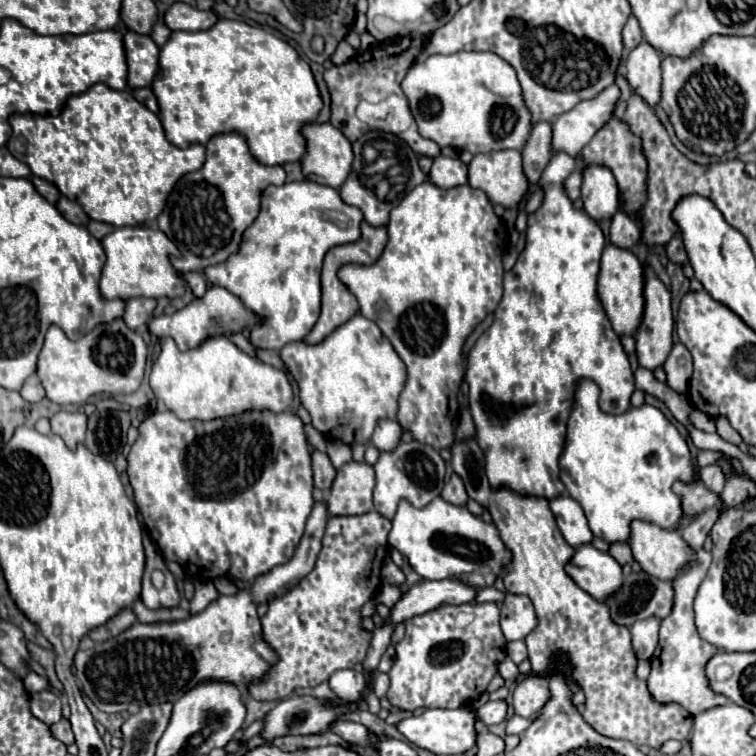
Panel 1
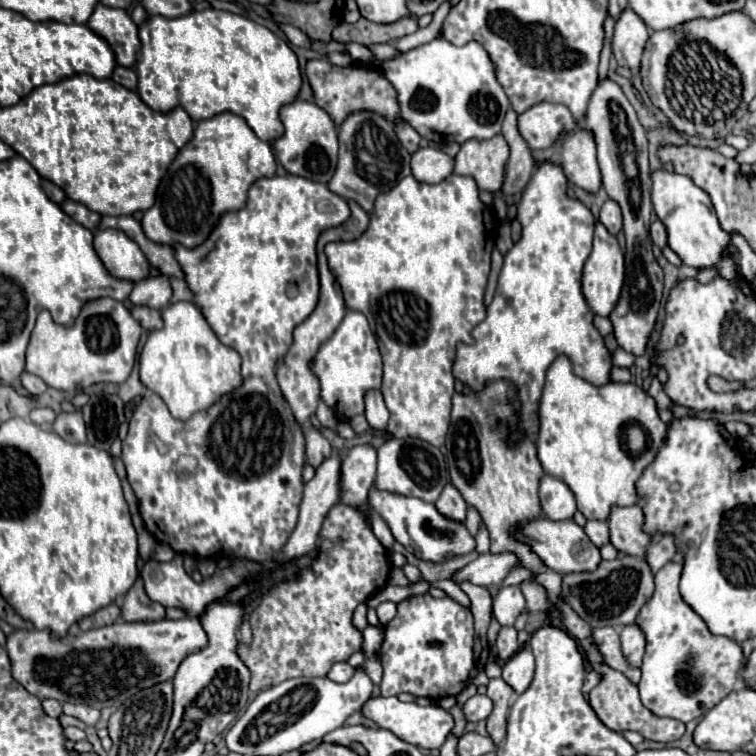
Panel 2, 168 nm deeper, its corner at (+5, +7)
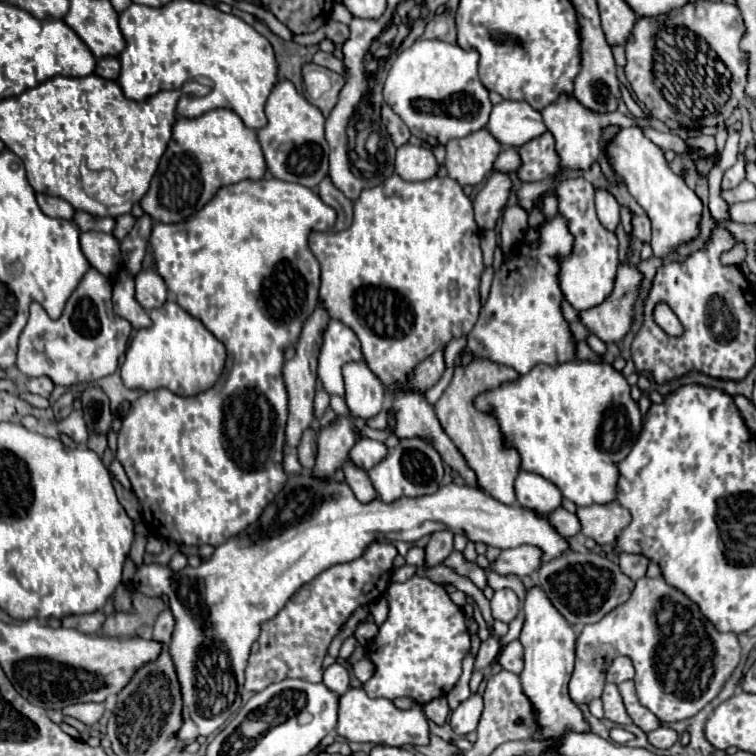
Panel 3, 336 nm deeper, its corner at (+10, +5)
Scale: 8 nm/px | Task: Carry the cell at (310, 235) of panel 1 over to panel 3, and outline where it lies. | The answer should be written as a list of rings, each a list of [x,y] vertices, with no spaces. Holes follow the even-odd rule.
[[[262,178],[262,180],[256,180],[256,182],[244,180],[244,182],[238,182],[238,184],[230,184],[230,186],[220,186],[216,196],[202,210],[198,210],[198,214],[192,214],[190,218],[186,218],[186,222],[178,222],[174,226],[166,226],[162,222],[156,222],[152,226],[150,248],[152,248],[156,272],[164,278],[170,294],[176,296],[176,302],[188,314],[202,320],[202,324],[226,346],[226,366],[224,366],[224,372],[222,372],[218,384],[214,384],[212,388],[198,392],[194,396],[172,394],[166,388],[146,392],[130,408],[130,412],[124,418],[122,428],[118,432],[116,458],[120,460],[120,464],[124,466],[128,478],[132,482],[132,490],[138,496],[140,506],[142,506],[142,520],[146,522],[146,526],[150,528],[152,534],[166,538],[166,540],[174,540],[176,544],[182,542],[186,546],[204,546],[204,544],[220,546],[230,536],[236,536],[248,524],[256,522],[260,518],[262,510],[282,490],[282,486],[286,482],[286,474],[282,470],[282,452],[284,452],[284,428],[286,428],[286,416],[288,416],[286,386],[284,386],[284,378],[282,378],[284,352],[286,352],[286,348],[296,344],[304,322],[308,320],[308,316],[318,306],[320,266],[318,266],[318,260],[314,258],[314,254],[308,250],[308,234],[314,232],[314,230],[318,230],[318,232],[330,230],[334,226],[334,222],[336,222],[336,212],[330,206],[326,206],[314,190],[310,190],[302,184],[282,182],[278,178],[270,178],[270,180]]]

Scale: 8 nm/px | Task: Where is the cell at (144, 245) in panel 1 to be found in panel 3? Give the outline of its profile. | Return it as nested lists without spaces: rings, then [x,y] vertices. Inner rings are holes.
[[[86,232],[86,234],[80,234],[80,246],[90,266],[94,266],[104,276],[114,274],[114,270],[120,264],[120,246],[114,236]]]

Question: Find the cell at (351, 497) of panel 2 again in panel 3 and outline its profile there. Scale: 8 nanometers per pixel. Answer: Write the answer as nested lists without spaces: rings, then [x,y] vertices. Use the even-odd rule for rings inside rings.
[[[360,438],[354,448],[350,450],[350,460],[360,466],[360,468],[366,468],[370,470],[372,466],[376,466],[382,458],[386,458],[388,454],[388,448],[384,442],[378,442],[378,440],[370,440],[370,438]]]

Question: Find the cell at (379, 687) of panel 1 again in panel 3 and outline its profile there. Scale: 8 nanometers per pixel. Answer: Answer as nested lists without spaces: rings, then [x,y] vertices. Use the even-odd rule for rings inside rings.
[[[362,658],[354,664],[354,676],[360,680],[360,682],[366,682],[370,676],[374,674],[374,664],[368,660],[368,658]]]

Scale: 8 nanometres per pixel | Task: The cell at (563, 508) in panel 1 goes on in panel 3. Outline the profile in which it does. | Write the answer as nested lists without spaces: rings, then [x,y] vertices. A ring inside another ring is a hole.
[[[520,470],[514,482],[514,492],[520,506],[538,512],[552,512],[562,504],[560,490],[550,480],[534,472]]]

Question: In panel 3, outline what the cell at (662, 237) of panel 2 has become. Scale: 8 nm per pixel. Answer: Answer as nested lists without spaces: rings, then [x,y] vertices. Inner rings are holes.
[[[632,212],[632,236],[642,242],[650,242],[650,220],[646,216]]]

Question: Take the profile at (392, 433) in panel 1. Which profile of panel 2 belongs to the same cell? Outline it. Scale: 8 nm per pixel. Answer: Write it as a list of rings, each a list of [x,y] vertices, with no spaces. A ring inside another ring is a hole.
[[[369,392],[365,396],[365,418],[369,422],[371,428],[375,430],[385,430],[387,428],[387,422],[389,422],[389,412],[387,412],[387,406],[383,402],[383,396],[381,392]]]

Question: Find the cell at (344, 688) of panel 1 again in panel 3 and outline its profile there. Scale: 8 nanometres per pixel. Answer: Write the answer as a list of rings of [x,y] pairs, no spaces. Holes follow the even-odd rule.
[[[334,662],[332,666],[328,666],[324,670],[324,680],[322,682],[328,690],[332,690],[336,694],[344,694],[350,688],[350,674],[342,664]]]

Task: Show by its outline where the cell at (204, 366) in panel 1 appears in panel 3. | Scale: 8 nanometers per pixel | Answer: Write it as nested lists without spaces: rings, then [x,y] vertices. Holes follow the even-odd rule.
[[[168,300],[162,308],[150,312],[152,326],[140,328],[132,338],[124,362],[120,366],[122,382],[128,388],[158,390],[168,388],[172,392],[192,396],[212,386],[222,374],[226,348],[202,322],[182,310],[174,300]]]

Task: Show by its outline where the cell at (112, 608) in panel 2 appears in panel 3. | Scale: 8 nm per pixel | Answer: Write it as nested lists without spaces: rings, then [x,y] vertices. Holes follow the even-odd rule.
[[[92,612],[92,614],[84,614],[84,616],[68,616],[68,618],[62,618],[62,626],[82,630],[84,634],[98,634],[104,618],[106,616],[102,612]]]

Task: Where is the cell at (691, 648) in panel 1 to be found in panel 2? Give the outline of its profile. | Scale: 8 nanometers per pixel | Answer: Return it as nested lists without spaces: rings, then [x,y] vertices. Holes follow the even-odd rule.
[[[667,562],[655,574],[655,594],[641,608],[635,622],[647,638],[643,676],[639,682],[641,702],[657,716],[689,722],[709,712],[737,686],[743,650],[729,638],[713,636],[693,608],[685,604],[679,594],[681,570],[683,564]]]

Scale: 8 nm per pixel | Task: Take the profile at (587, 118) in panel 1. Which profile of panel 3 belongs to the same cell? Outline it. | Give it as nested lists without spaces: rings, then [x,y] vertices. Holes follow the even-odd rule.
[[[502,100],[492,106],[486,128],[502,146],[520,146],[546,132],[538,110],[526,102],[512,100]]]

